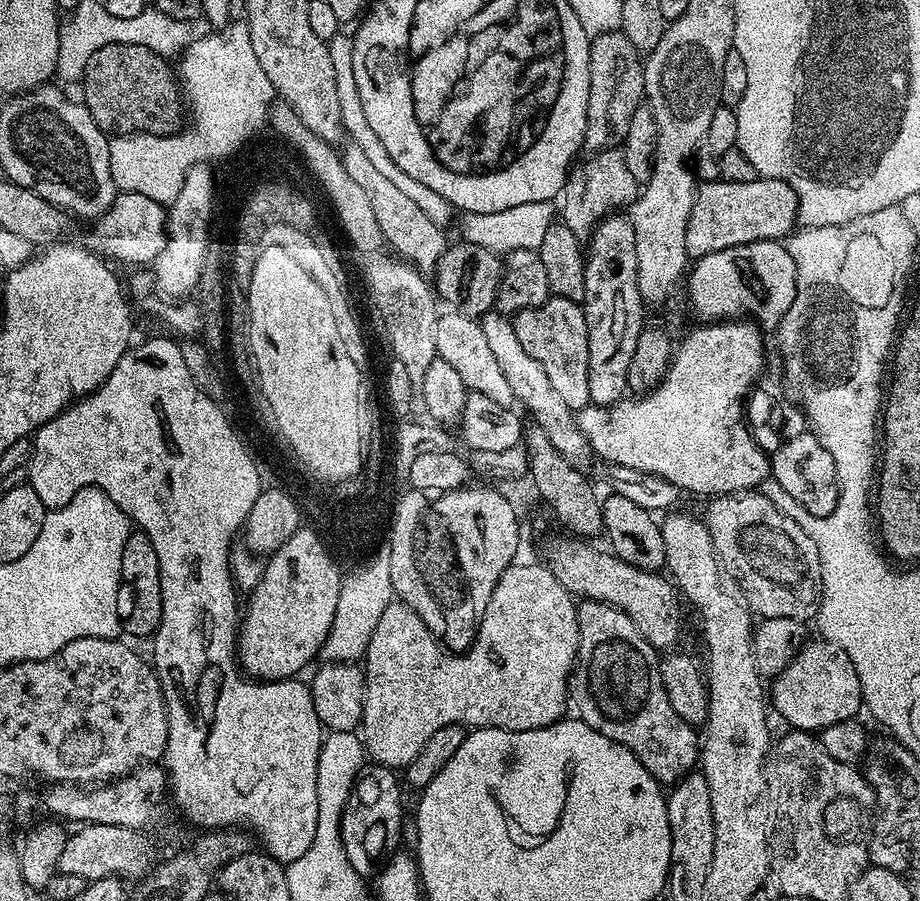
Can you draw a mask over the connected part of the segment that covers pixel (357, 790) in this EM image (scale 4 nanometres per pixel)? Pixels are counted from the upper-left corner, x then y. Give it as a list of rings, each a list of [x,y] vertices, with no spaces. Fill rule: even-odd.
[[[369,763],[356,779],[340,819],[346,858],[350,858],[350,866],[354,866],[356,873],[365,878],[375,877],[397,855],[399,849],[396,847],[400,844],[400,823],[404,820],[404,808],[400,805],[400,784],[396,776],[393,769],[385,768],[383,764]]]

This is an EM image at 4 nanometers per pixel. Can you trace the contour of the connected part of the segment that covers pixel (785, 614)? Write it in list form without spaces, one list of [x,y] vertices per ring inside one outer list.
[[[760,490],[717,496],[709,504],[712,505],[708,508],[706,523],[714,542],[716,559],[720,561],[721,569],[740,583],[739,591],[749,609],[765,620],[794,618],[801,622],[811,621],[818,610],[822,594],[822,570],[814,538],[810,538],[810,534],[806,534],[806,530],[802,530],[794,518],[786,518],[786,514],[782,514],[782,510],[778,510],[778,506],[774,506],[774,502],[770,502],[770,498],[766,498]]]

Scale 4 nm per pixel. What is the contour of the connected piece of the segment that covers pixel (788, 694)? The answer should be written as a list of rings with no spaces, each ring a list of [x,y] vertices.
[[[815,639],[801,643],[791,662],[771,681],[770,704],[776,707],[789,729],[818,734],[834,722],[853,719],[856,711],[861,711],[864,695],[858,682],[858,670],[854,670],[854,662],[850,662],[846,650],[829,640]]]

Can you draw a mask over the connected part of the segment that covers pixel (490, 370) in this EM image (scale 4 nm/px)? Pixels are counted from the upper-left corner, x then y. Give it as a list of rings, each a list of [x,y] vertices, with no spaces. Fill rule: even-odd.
[[[448,310],[445,316],[444,313],[437,315],[434,346],[438,359],[449,364],[459,374],[469,392],[483,394],[493,402],[498,402],[498,406],[511,408],[517,403],[514,390],[510,390],[510,382],[506,382],[506,374],[502,374],[502,369],[486,342],[486,334],[482,334],[479,319],[459,310]]]

